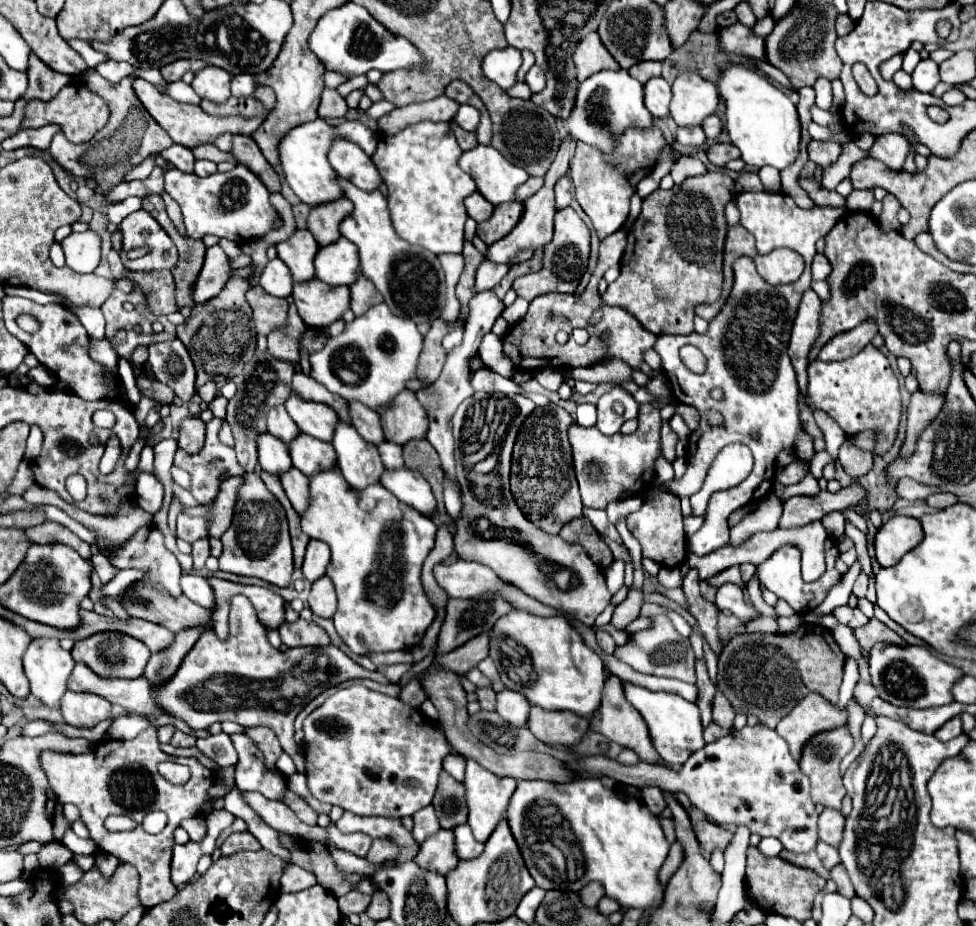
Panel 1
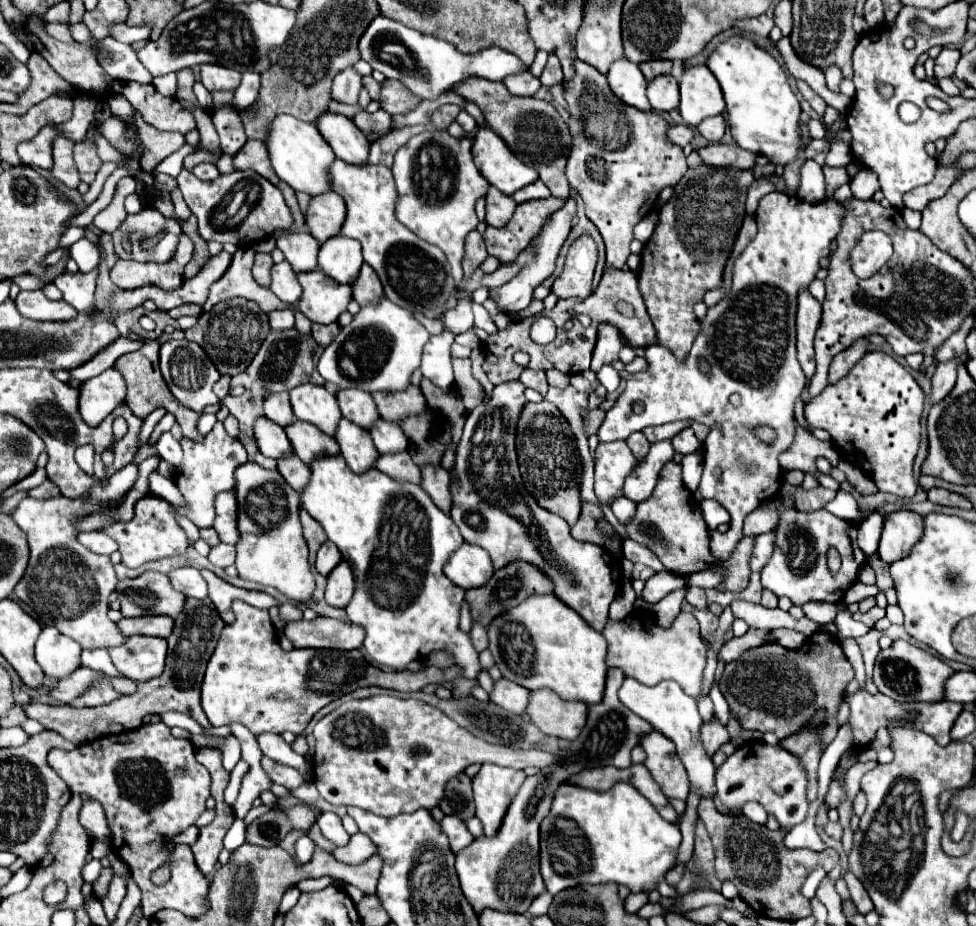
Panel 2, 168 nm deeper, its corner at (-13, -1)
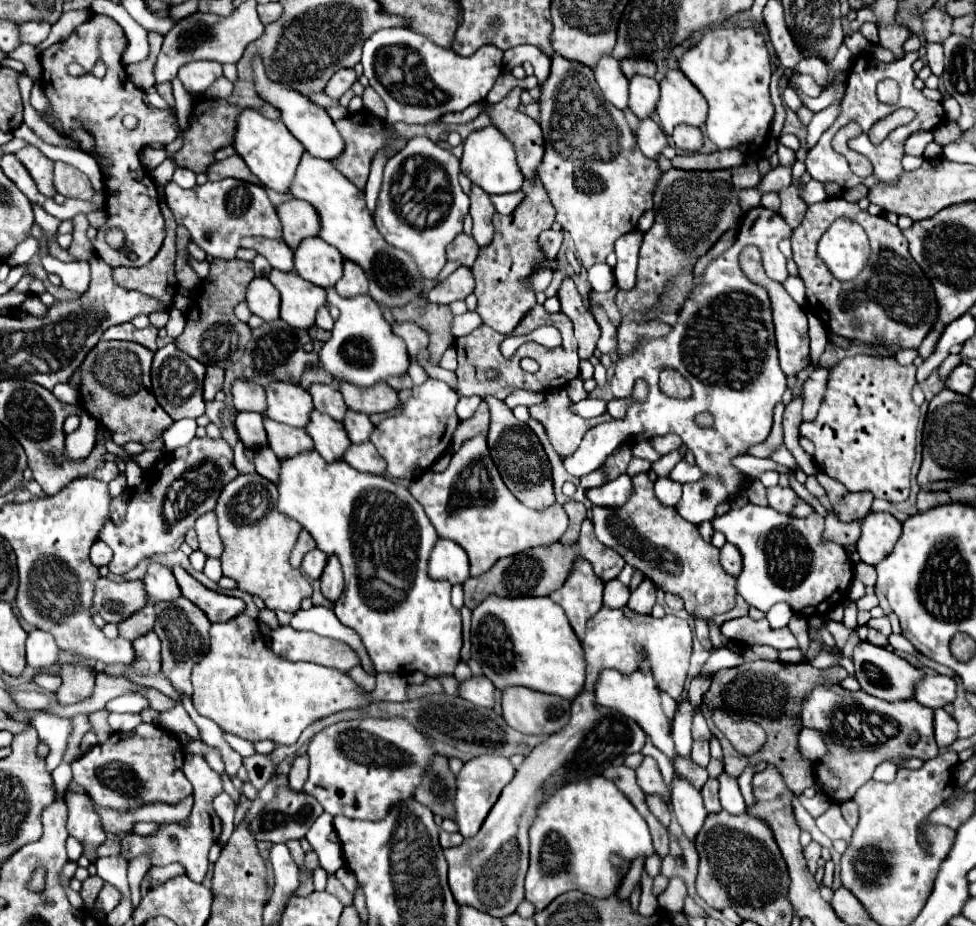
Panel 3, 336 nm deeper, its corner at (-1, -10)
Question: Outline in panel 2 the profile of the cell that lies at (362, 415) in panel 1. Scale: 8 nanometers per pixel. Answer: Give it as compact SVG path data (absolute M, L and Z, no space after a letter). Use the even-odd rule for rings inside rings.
M337 391L337 401L343 417L363 429L371 429L379 421L377 405L365 391Z

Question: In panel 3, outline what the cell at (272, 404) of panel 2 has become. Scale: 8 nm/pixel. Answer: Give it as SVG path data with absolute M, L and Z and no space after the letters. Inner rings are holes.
M235 380L231 384L233 404L239 412L259 412L263 414L265 404L265 390L255 384L253 380Z

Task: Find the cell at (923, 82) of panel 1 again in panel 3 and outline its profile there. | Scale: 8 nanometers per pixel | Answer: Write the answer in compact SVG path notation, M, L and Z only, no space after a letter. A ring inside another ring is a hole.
M927 42L927 64L935 76L943 74L943 46L935 42Z

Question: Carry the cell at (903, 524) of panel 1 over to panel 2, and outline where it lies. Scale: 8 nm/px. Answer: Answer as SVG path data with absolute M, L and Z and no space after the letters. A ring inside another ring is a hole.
M895 511L885 517L879 555L885 563L899 561L909 555L923 535L923 517L913 511Z

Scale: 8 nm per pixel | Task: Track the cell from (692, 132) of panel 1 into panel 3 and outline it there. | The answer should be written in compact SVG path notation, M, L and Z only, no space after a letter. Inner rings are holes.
M643 118L635 130L635 140L647 158L655 158L667 146L667 136L651 118Z

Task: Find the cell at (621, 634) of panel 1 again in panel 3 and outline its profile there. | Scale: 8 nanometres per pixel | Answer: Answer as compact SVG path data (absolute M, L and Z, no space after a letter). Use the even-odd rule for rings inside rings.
M487 596L473 610L471 656L499 690L525 686L567 700L573 700L583 690L585 660L581 642L569 626L563 608L551 598Z

